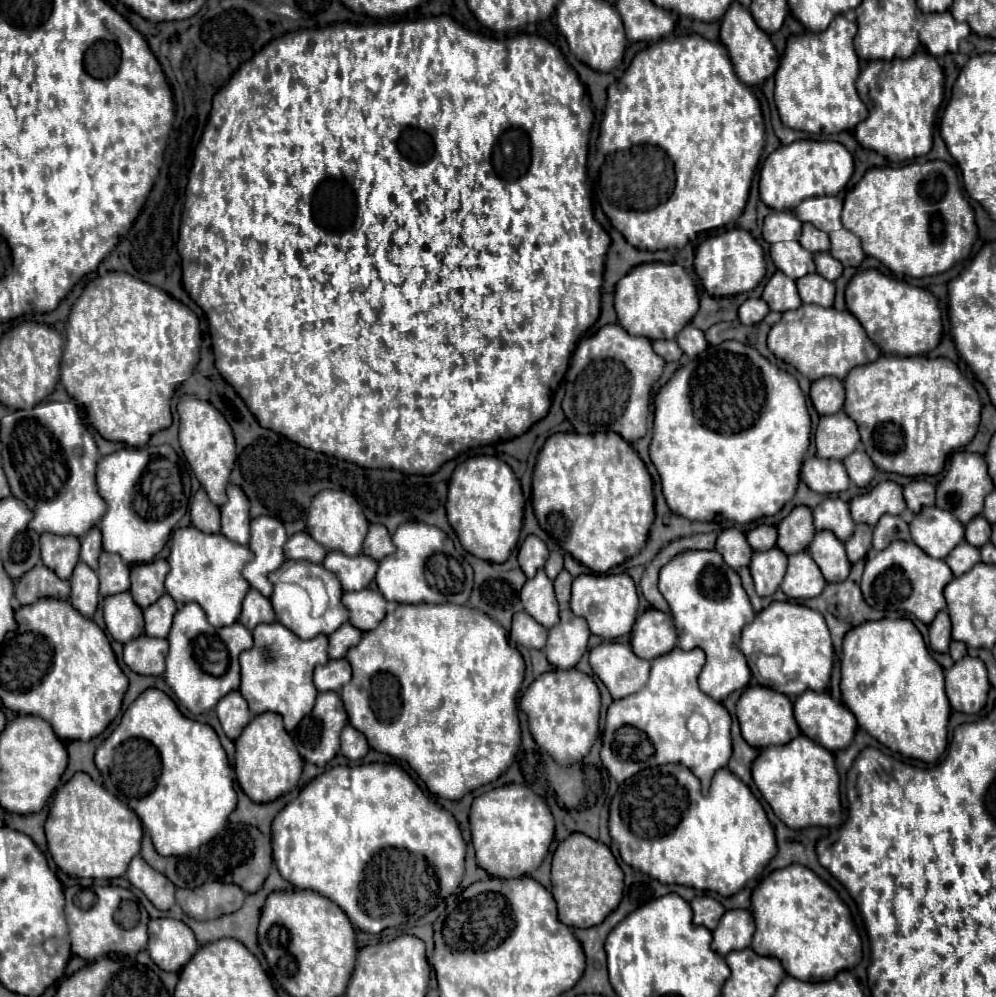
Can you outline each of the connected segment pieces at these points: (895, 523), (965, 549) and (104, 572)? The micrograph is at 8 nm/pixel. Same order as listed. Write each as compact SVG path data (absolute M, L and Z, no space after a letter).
M884 514L880 522L874 526L874 550L884 550L892 540L910 540L910 530L908 524L900 516L890 516Z
M960 542L960 546L956 546L956 550L952 550L952 554L948 554L946 558L946 564L950 566L956 578L968 572L978 562L980 562L980 550L976 546L968 546L968 542Z
M108 552L100 554L98 578L102 596L120 594L130 588L130 568L122 562L118 554L108 554Z

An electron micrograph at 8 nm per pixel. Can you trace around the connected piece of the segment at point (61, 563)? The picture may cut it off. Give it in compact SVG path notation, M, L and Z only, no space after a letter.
M42 534L40 550L42 550L44 566L54 570L58 578L68 580L72 576L72 570L78 564L78 552L80 552L80 542L76 536Z

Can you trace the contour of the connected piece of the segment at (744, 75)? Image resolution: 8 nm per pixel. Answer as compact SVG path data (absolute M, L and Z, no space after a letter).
M734 2L728 8L728 14L724 14L722 22L720 22L720 42L726 46L732 66L736 70L736 76L746 84L746 86L756 86L756 84L764 84L766 78L770 78L778 64L780 64L780 56L776 52L776 48L770 42L770 36L764 34L764 30L760 30L752 18L752 14L748 14L748 10L744 6L740 6L738 2Z

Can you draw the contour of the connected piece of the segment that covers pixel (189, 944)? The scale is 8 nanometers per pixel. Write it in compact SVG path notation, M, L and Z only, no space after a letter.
M158 918L148 924L148 954L160 970L178 974L196 954L198 942L194 932L180 920Z

